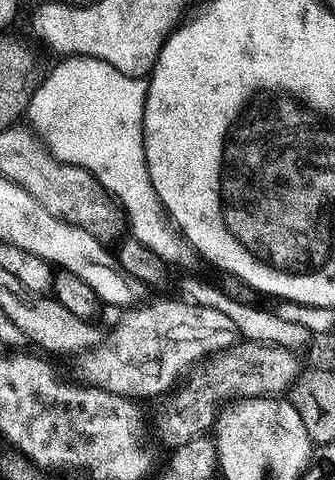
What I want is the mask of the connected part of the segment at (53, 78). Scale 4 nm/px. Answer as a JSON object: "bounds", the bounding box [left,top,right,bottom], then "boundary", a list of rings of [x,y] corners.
{"bounds":[25,56,193,267],"boundary":[[[78,56],[59,60],[46,78],[47,75],[33,92],[25,118],[31,121],[30,129],[47,147],[48,154],[59,162],[88,170],[108,190],[125,213],[130,237],[157,252],[157,256],[172,267],[189,265],[193,250],[171,232],[172,227],[165,219],[163,206],[149,180],[143,147],[147,82],[117,72],[113,64],[105,64],[100,58]]]}

